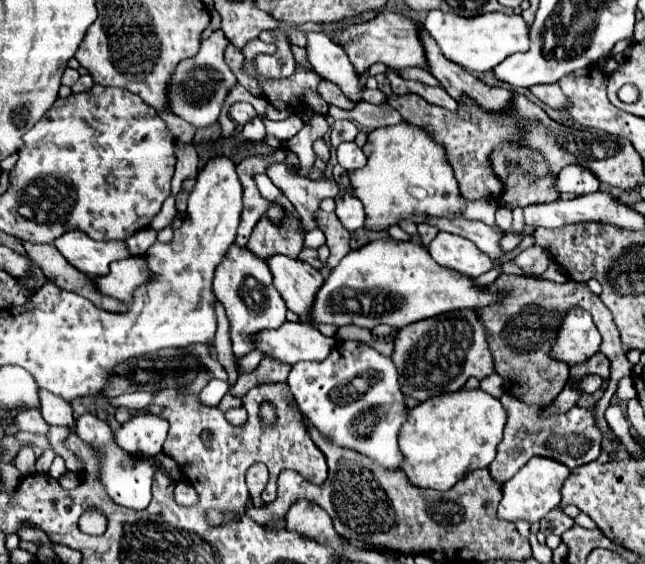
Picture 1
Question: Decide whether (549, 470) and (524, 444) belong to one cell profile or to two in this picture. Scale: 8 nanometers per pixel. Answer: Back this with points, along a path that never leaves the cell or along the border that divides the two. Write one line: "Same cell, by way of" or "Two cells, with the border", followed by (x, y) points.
Two cells, with the border (502, 484), (514, 477), (530, 459), (537, 456), (557, 461), (559, 464), (565, 465), (571, 472)

